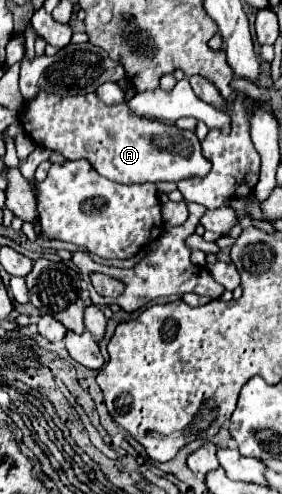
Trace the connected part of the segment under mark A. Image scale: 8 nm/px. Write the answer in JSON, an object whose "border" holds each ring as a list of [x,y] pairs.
{"border":[[[40,91],[24,105],[20,123],[36,145],[58,151],[70,161],[86,159],[100,175],[116,183],[176,183],[210,171],[210,161],[202,157],[200,141],[194,131],[138,117],[130,111],[126,101],[106,105],[96,93],[62,97]]]}

